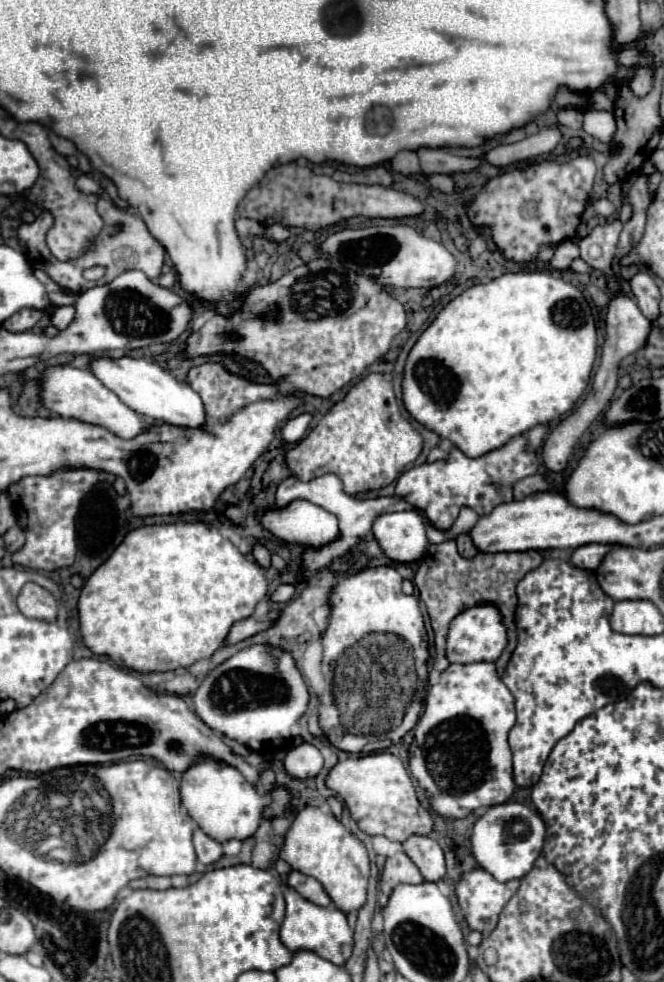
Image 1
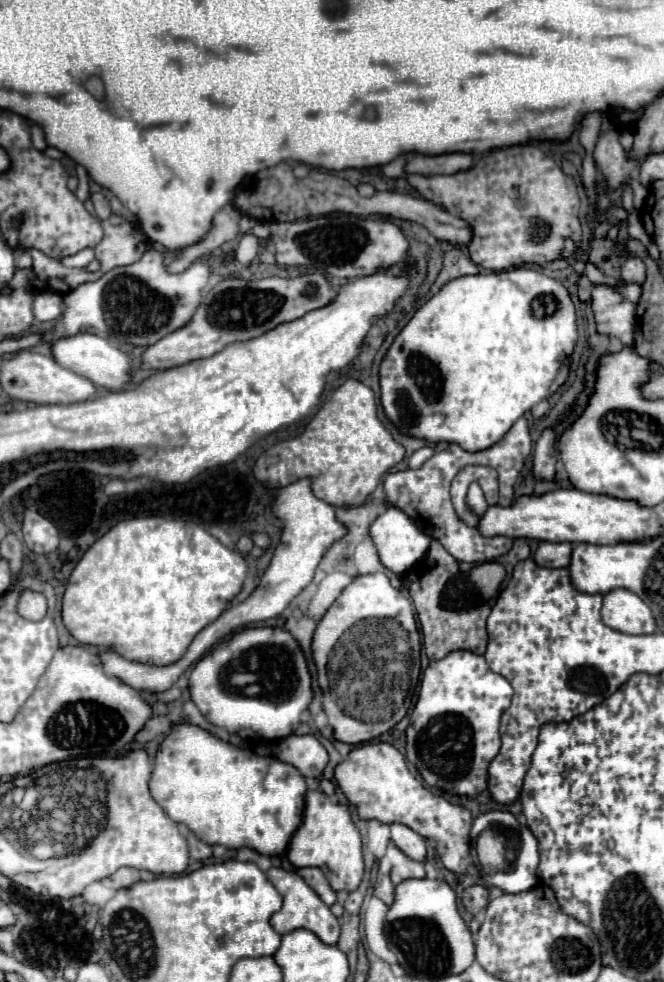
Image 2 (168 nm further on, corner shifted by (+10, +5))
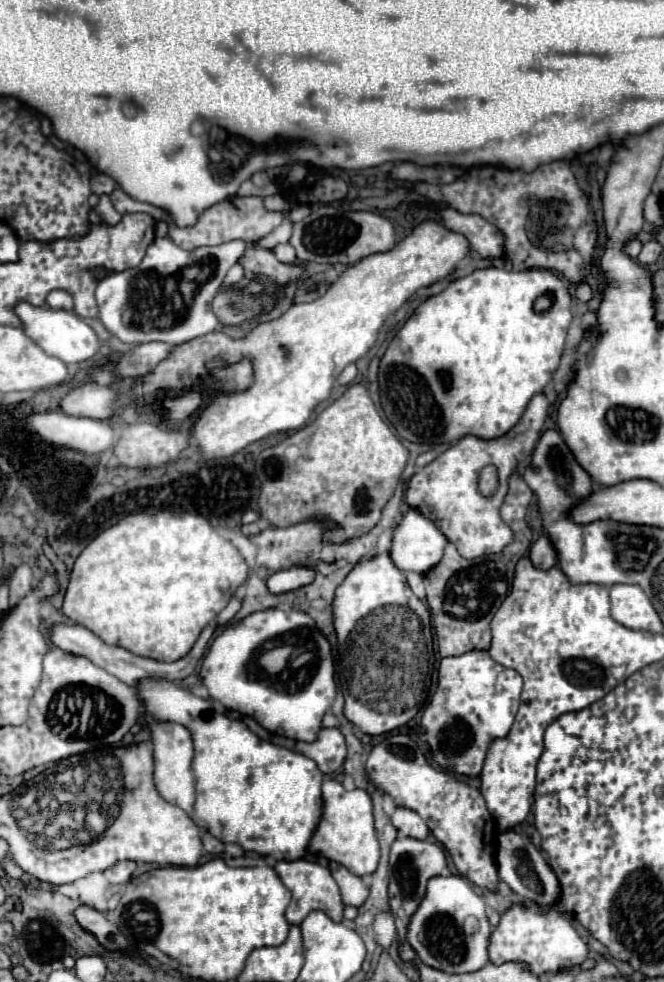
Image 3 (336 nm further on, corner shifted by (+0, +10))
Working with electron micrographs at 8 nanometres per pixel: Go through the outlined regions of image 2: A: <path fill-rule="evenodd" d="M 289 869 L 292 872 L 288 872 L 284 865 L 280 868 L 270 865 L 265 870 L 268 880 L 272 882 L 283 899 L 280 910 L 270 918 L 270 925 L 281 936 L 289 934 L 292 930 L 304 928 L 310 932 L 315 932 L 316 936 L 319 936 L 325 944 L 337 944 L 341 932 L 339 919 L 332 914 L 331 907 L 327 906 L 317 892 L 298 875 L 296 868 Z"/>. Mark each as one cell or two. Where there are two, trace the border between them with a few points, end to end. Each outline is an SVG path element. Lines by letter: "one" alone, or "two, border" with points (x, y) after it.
A: one

